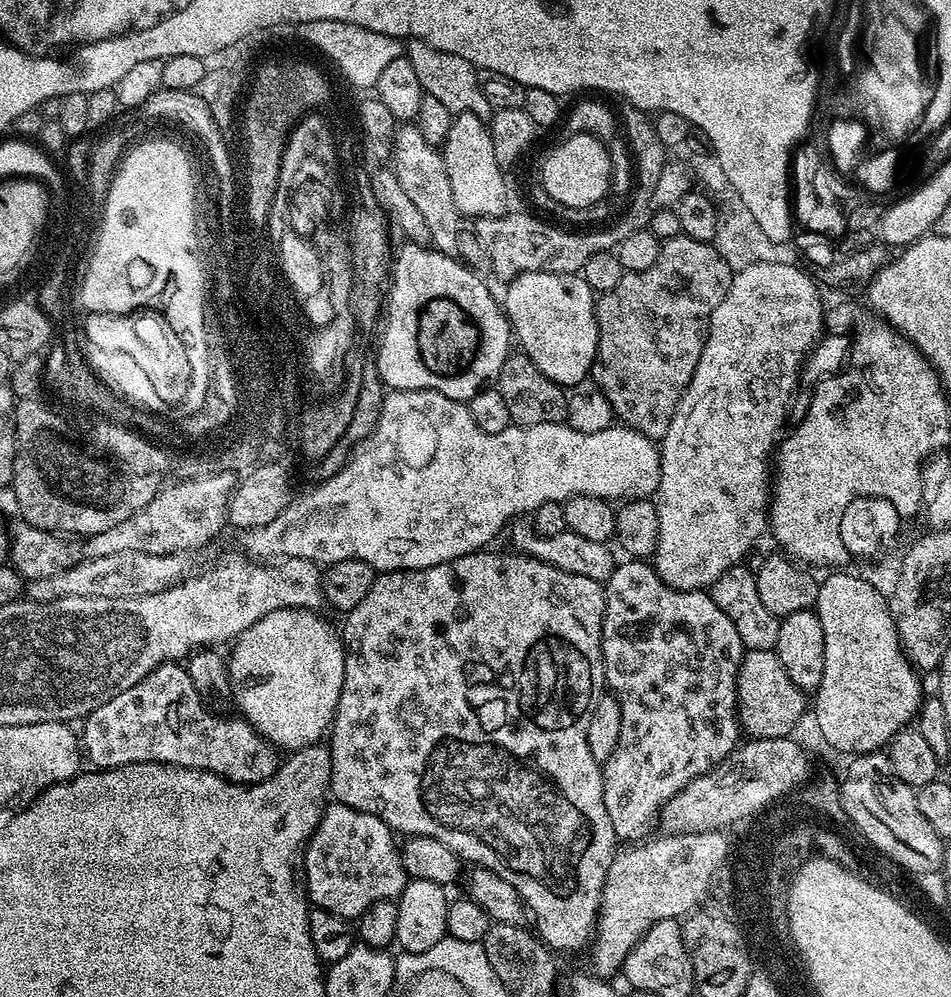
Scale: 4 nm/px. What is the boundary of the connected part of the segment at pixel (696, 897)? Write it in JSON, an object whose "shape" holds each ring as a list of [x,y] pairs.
{"shape":[[[723,831],[660,836],[658,840],[628,846],[625,852],[617,851],[606,874],[600,895],[600,915],[596,917],[590,941],[591,971],[601,978],[612,978],[623,969],[626,954],[630,954],[650,926],[689,915],[728,860],[728,840]]]}

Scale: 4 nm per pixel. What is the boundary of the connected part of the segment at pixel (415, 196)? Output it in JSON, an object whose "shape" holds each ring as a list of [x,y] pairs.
{"shape":[[[404,122],[394,134],[390,167],[398,178],[398,186],[402,186],[403,192],[414,201],[414,207],[426,221],[431,247],[447,256],[456,256],[462,217],[454,206],[454,190],[450,190],[450,174],[446,174],[443,151],[435,144],[428,144],[415,123]]]}

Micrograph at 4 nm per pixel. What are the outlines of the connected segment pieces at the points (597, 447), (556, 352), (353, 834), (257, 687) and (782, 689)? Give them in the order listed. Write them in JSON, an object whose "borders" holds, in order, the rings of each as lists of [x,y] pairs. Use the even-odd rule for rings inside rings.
{"borders":[[[[392,390],[385,395],[382,402],[382,414],[378,418],[378,426],[360,441],[353,451],[345,468],[338,470],[338,474],[330,482],[317,484],[305,496],[293,499],[274,518],[274,522],[266,522],[266,526],[249,528],[241,531],[240,544],[243,555],[255,558],[261,562],[272,562],[277,558],[302,558],[312,560],[321,566],[337,564],[343,560],[361,560],[380,572],[410,572],[413,568],[433,568],[447,560],[462,558],[471,552],[478,552],[489,547],[488,544],[500,531],[507,529],[517,518],[525,512],[535,512],[542,502],[563,502],[572,496],[593,496],[609,502],[627,502],[630,500],[647,500],[655,497],[658,482],[662,474],[660,465],[660,449],[657,441],[651,440],[633,428],[625,428],[616,422],[612,427],[602,430],[598,434],[582,434],[582,430],[574,430],[567,422],[558,424],[539,424],[538,426],[513,426],[506,430],[498,430],[498,434],[486,434],[474,422],[467,403],[454,398],[446,398],[446,394],[438,394],[434,390]]],[[[523,272],[507,281],[502,307],[519,347],[550,378],[565,390],[589,379],[596,363],[598,326],[597,293],[574,272]]],[[[335,802],[325,807],[320,825],[308,839],[302,875],[309,901],[345,918],[359,918],[374,902],[396,900],[410,879],[400,861],[397,837],[388,824],[374,814]]],[[[307,608],[274,610],[258,618],[241,636],[236,637],[231,645],[232,653],[226,656],[228,679],[232,681],[230,696],[233,701],[236,699],[243,719],[276,749],[288,754],[325,739],[336,717],[338,698],[342,694],[346,649],[337,629],[335,632],[320,614],[319,611]]],[[[745,651],[736,671],[736,710],[740,717],[740,727],[749,737],[762,738],[791,737],[796,723],[804,716],[806,693],[786,674],[786,666],[776,656],[775,651]]]]}

